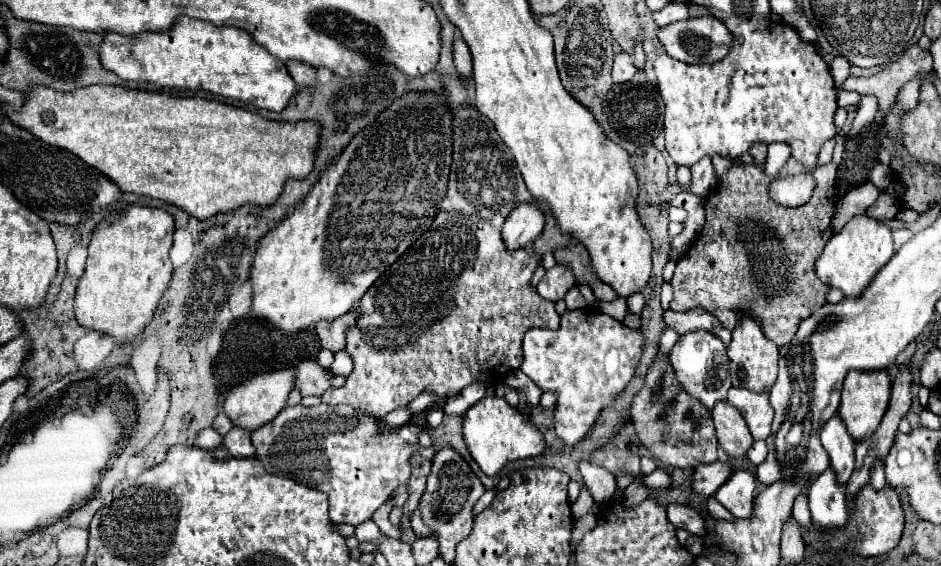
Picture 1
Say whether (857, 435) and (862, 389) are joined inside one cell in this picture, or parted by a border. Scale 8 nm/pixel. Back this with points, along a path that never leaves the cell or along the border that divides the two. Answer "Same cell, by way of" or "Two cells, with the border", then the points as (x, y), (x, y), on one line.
Same cell, by way of (860, 428)

